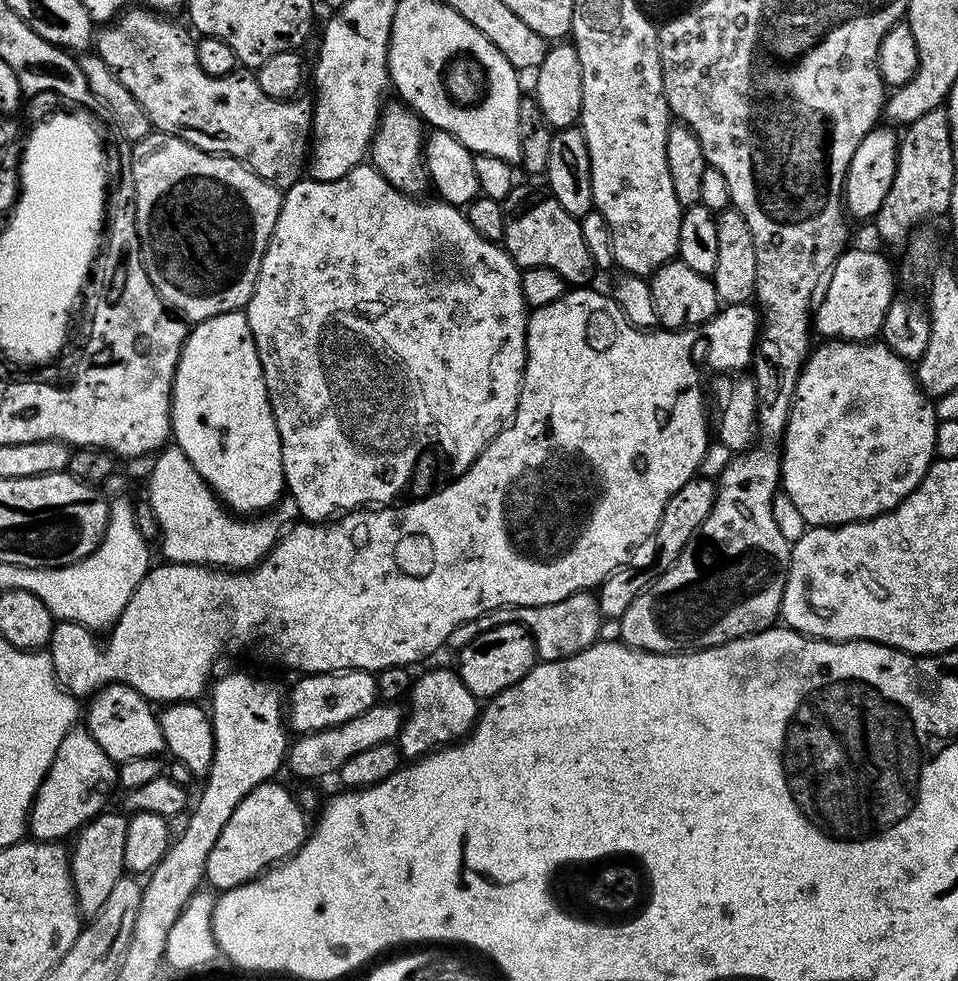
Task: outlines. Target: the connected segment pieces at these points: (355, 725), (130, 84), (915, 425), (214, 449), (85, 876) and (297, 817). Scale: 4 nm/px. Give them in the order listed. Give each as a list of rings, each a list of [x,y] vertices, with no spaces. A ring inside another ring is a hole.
[[[377,702],[366,710],[366,714],[358,714],[358,718],[350,718],[350,722],[342,722],[338,726],[330,726],[326,730],[305,732],[297,735],[289,743],[286,757],[286,768],[296,776],[312,782],[315,776],[328,776],[339,773],[346,758],[354,758],[362,750],[370,750],[370,746],[389,744],[400,735],[406,712],[399,703]]]
[[[143,6],[129,7],[119,18],[105,23],[101,32],[99,29],[94,40],[94,52],[106,62],[138,106],[144,108],[155,131],[182,138],[203,152],[233,156],[281,190],[298,183],[305,175],[306,161],[310,156],[313,105],[301,98],[275,100],[273,96],[267,96],[258,86],[255,75],[244,70],[233,70],[222,76],[206,74],[200,68],[198,48],[188,41],[189,29],[179,28],[168,19],[172,18]]]
[[[829,339],[820,349],[813,351],[800,369],[800,377],[796,383],[796,392],[792,396],[792,407],[788,413],[788,425],[784,428],[782,441],[782,459],[780,475],[782,477],[782,491],[794,502],[805,525],[814,528],[836,528],[840,524],[853,524],[859,520],[869,520],[881,516],[883,512],[890,512],[897,508],[908,495],[922,482],[928,473],[929,466],[934,462],[936,447],[934,434],[937,426],[936,409],[929,399],[919,380],[916,379],[909,361],[898,354],[894,354],[883,342],[857,342],[855,340]]]
[[[243,311],[227,312],[209,320],[201,320],[189,331],[184,348],[180,351],[176,379],[172,381],[171,435],[175,447],[184,451],[194,470],[198,470],[202,479],[233,513],[263,513],[285,495],[284,442],[278,434],[264,371],[247,315]]]
[[[105,810],[75,833],[76,845],[71,845],[70,848],[70,867],[76,906],[81,913],[95,914],[98,910],[102,910],[102,902],[110,898],[110,890],[114,890],[118,878],[126,875],[124,855],[127,829],[128,816],[125,813]]]
[[[277,782],[259,784],[230,814],[230,822],[222,826],[222,834],[218,834],[218,842],[214,842],[214,850],[210,850],[210,858],[204,871],[207,883],[213,884],[216,890],[237,888],[250,882],[261,872],[277,865],[294,855],[304,845],[310,831],[310,824],[304,821],[305,809],[301,808],[299,799],[291,796]]]

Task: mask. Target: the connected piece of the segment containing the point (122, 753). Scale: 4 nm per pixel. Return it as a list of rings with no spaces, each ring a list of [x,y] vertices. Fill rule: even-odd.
[[[106,684],[87,701],[89,734],[117,765],[130,758],[160,756],[166,745],[157,709],[129,684]]]

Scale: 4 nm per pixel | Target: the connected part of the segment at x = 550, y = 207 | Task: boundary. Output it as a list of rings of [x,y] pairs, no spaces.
[[[514,186],[510,190],[510,194],[502,201],[504,209],[504,239],[502,246],[510,254],[510,258],[515,264],[521,268],[537,268],[538,266],[546,266],[546,270],[554,270],[554,274],[558,274],[568,286],[584,286],[589,283],[588,280],[596,272],[596,260],[592,257],[592,248],[588,245],[588,240],[584,237],[584,228],[579,219],[570,214],[566,214],[566,210],[562,210],[562,206],[558,206],[558,202],[551,194],[545,194],[543,191],[535,192],[532,188],[520,188]]]

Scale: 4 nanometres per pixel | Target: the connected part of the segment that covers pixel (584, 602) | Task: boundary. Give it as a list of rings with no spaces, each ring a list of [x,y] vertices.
[[[585,590],[570,594],[553,604],[539,604],[533,608],[517,608],[515,606],[495,608],[492,612],[482,614],[477,620],[467,620],[462,626],[458,626],[454,630],[454,634],[450,634],[447,647],[459,650],[470,642],[474,642],[474,638],[478,638],[478,634],[482,634],[494,626],[515,622],[526,628],[532,639],[535,640],[536,655],[541,661],[570,658],[601,639],[600,608],[602,612],[602,604],[601,601],[599,604],[592,595],[591,591]]]

